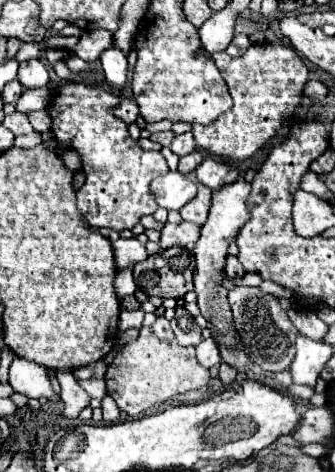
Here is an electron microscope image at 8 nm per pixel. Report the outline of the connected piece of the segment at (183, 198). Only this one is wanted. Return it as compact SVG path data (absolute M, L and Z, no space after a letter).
M168 172L152 182L156 202L166 210L180 210L196 196L196 184L180 172Z

